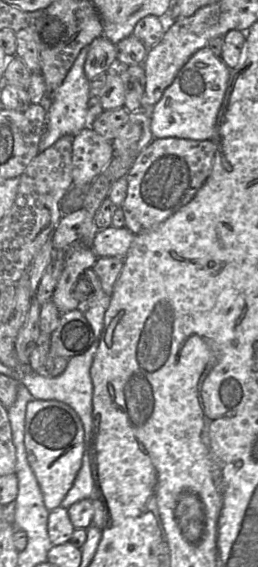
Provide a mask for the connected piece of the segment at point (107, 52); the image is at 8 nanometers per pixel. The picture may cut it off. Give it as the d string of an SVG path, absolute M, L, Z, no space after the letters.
M104 35L96 38L89 45L89 52L84 65L84 72L89 81L113 70L117 65L116 45Z

